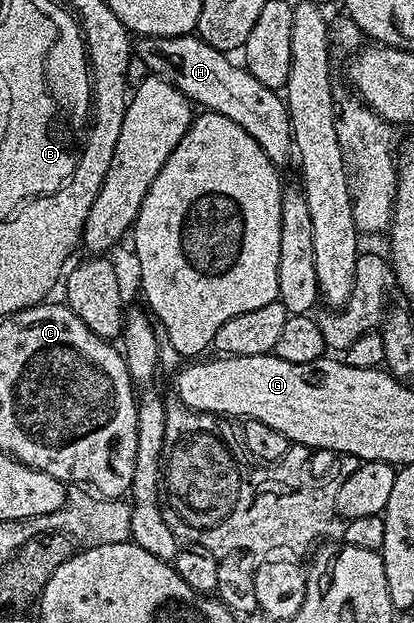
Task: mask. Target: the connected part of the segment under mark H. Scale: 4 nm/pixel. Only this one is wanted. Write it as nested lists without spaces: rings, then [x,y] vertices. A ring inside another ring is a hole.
[[[198,35],[186,37],[139,37],[134,42],[133,53],[136,58],[143,60],[143,65],[154,76],[165,79],[173,87],[177,87],[185,94],[187,100],[204,110],[225,115],[225,119],[233,119],[237,127],[249,131],[253,139],[269,155],[269,159],[277,167],[283,167],[287,160],[293,157],[293,138],[291,135],[291,120],[287,114],[287,102],[276,90],[265,87],[246,67],[242,64],[234,65],[228,54],[220,49],[209,47]]]

